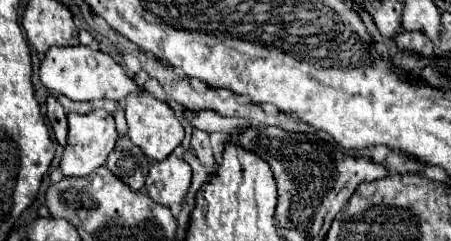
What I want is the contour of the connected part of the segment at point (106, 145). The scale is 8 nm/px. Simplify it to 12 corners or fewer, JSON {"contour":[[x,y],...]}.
{"contour":[[104,109],[68,113],[60,171],[86,177],[116,145],[114,117]]}

